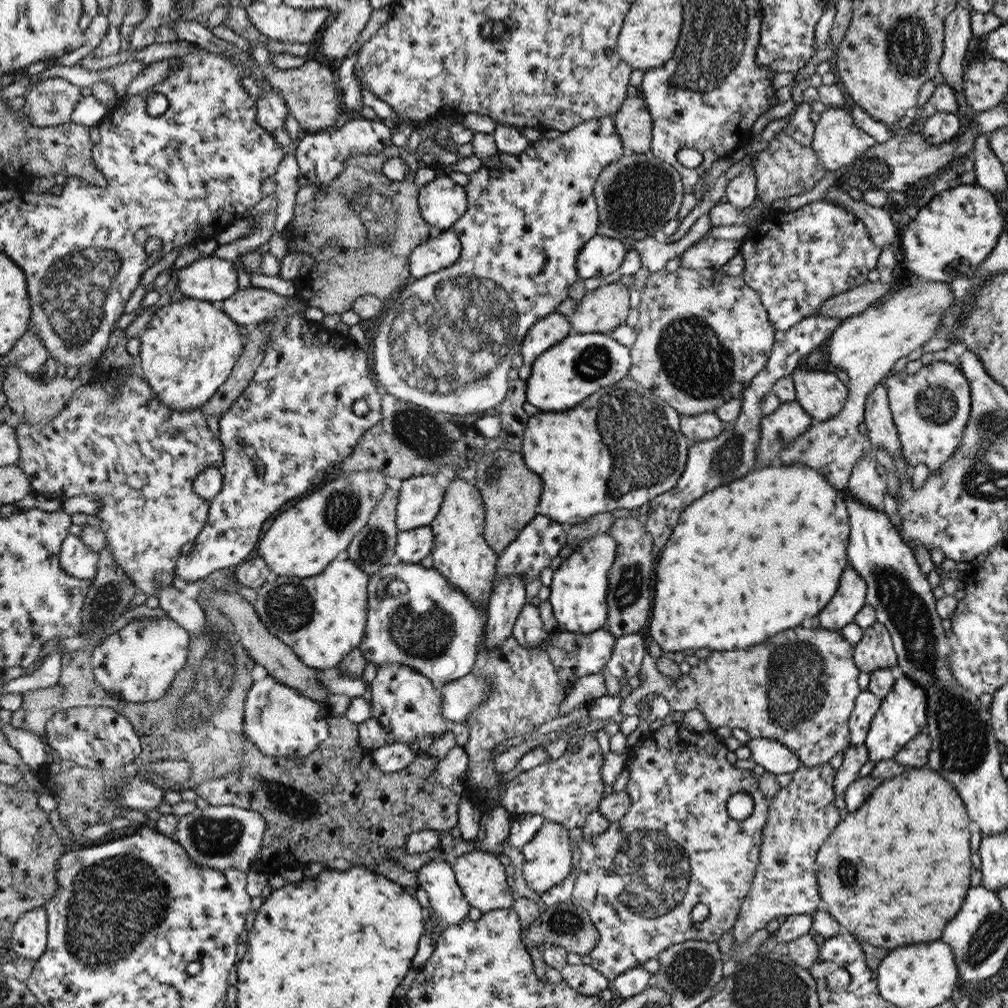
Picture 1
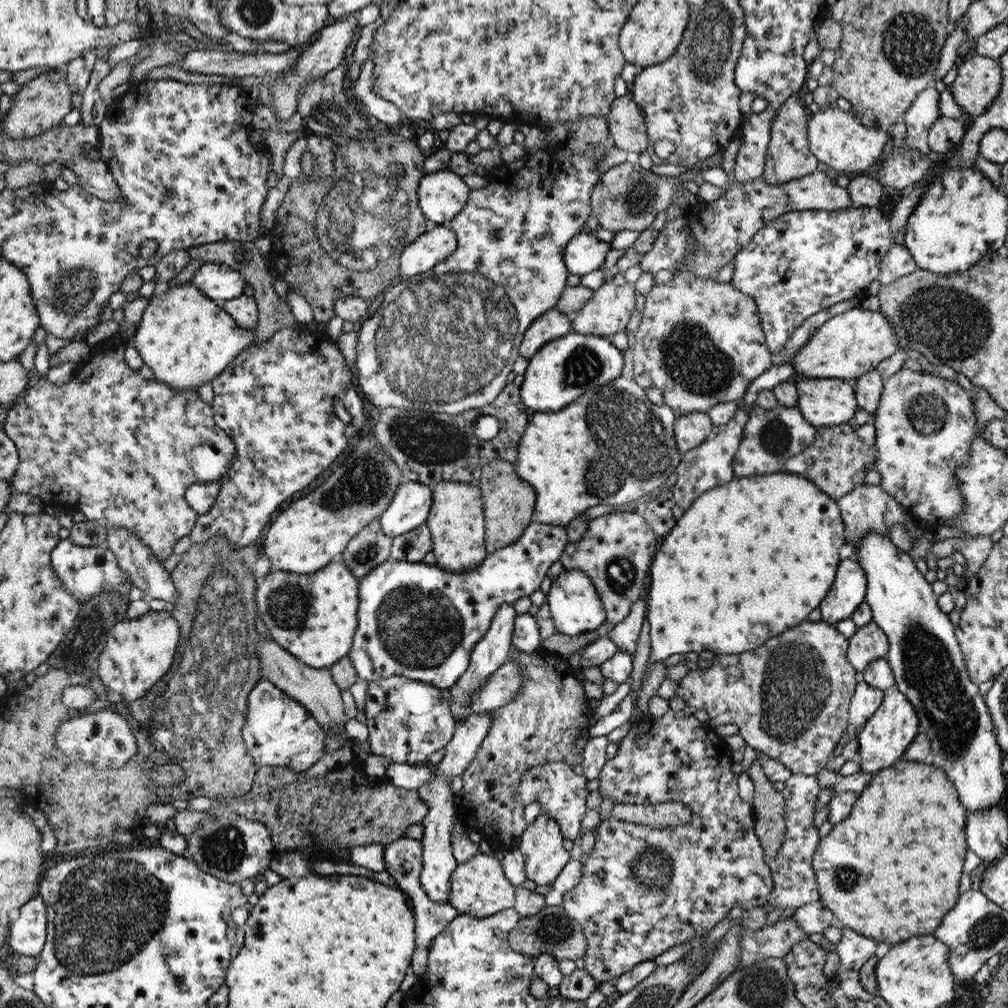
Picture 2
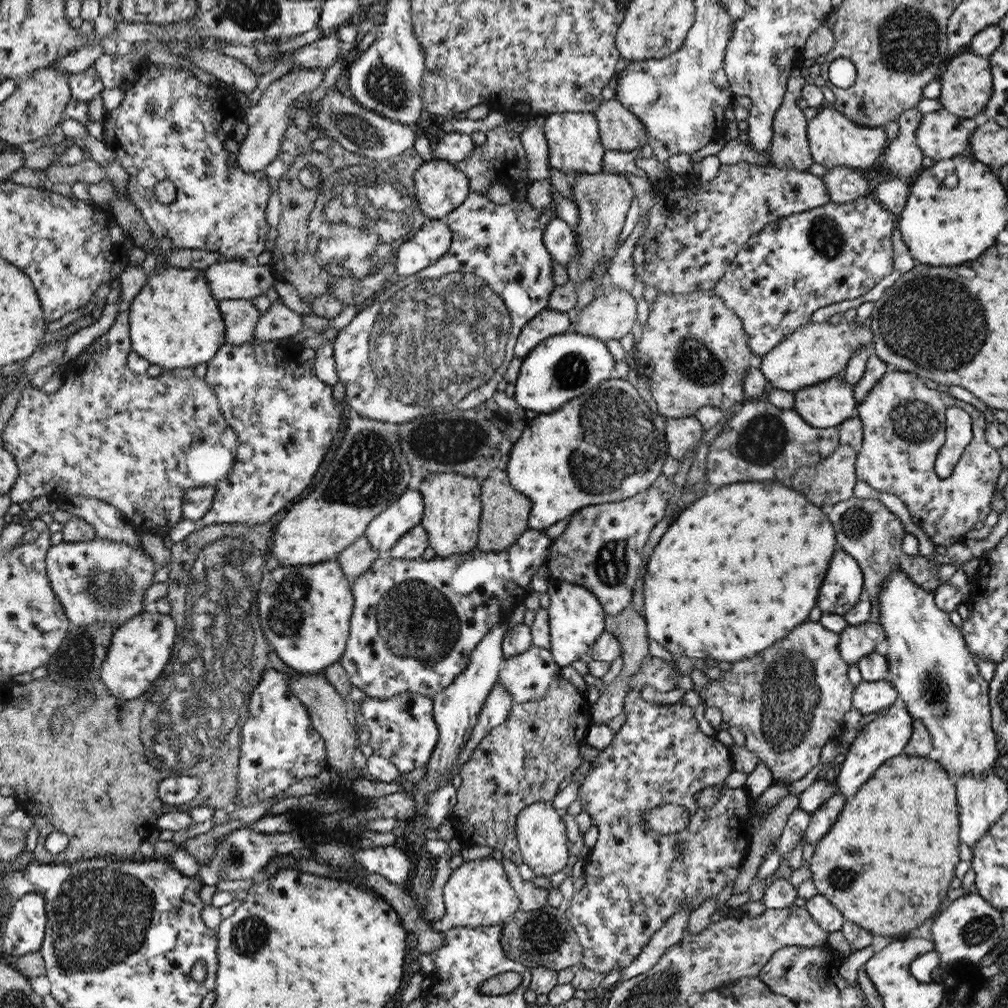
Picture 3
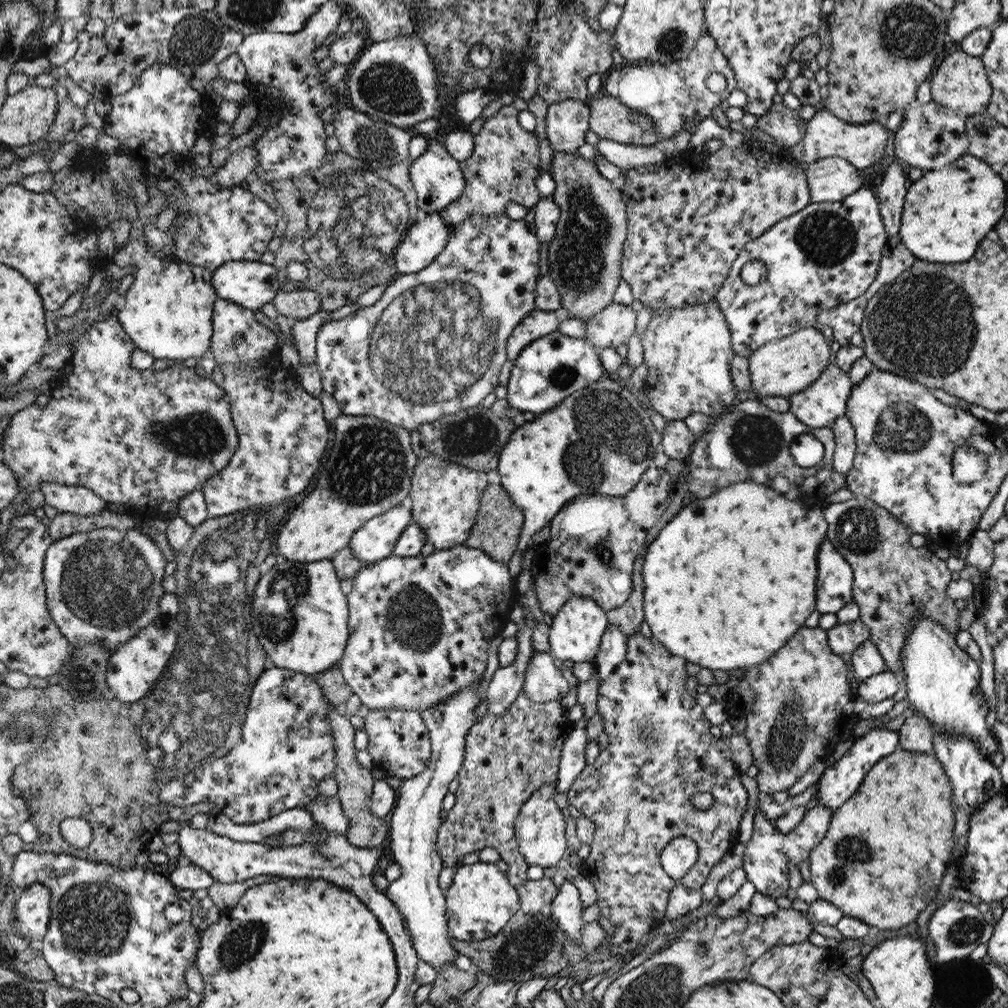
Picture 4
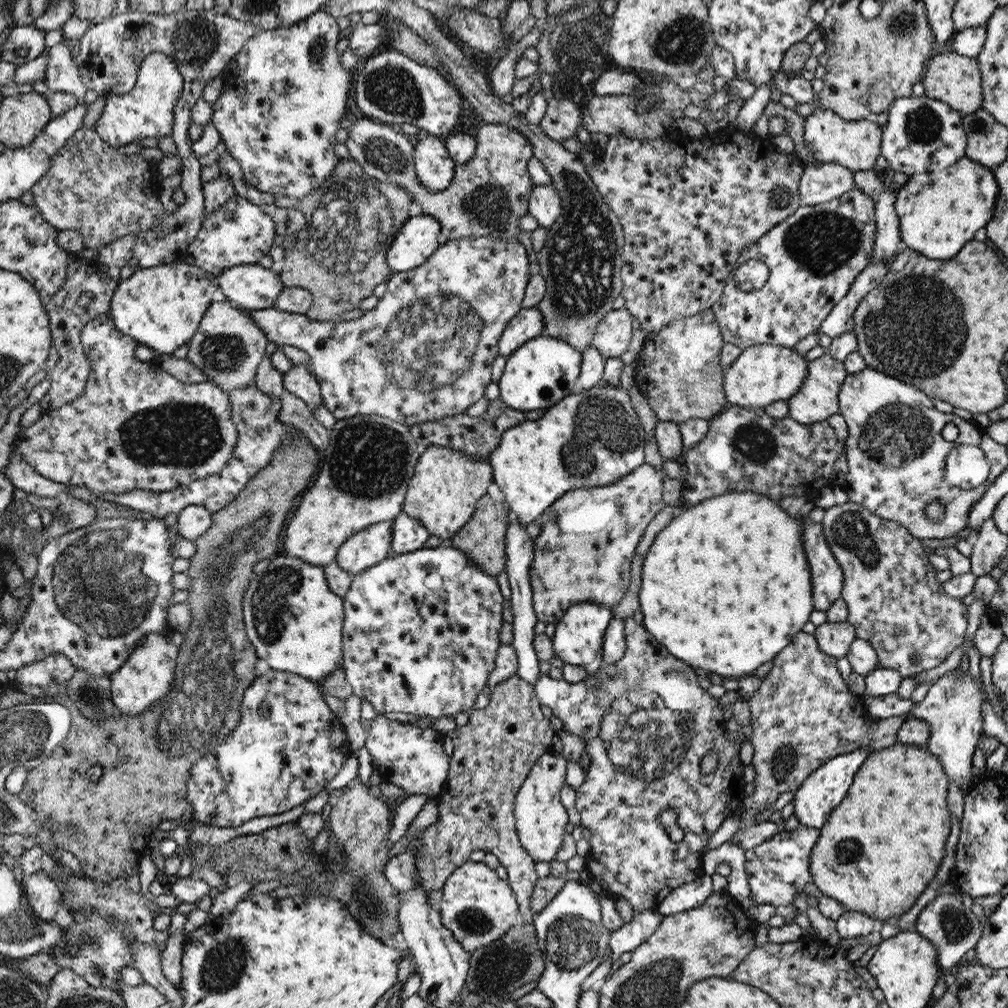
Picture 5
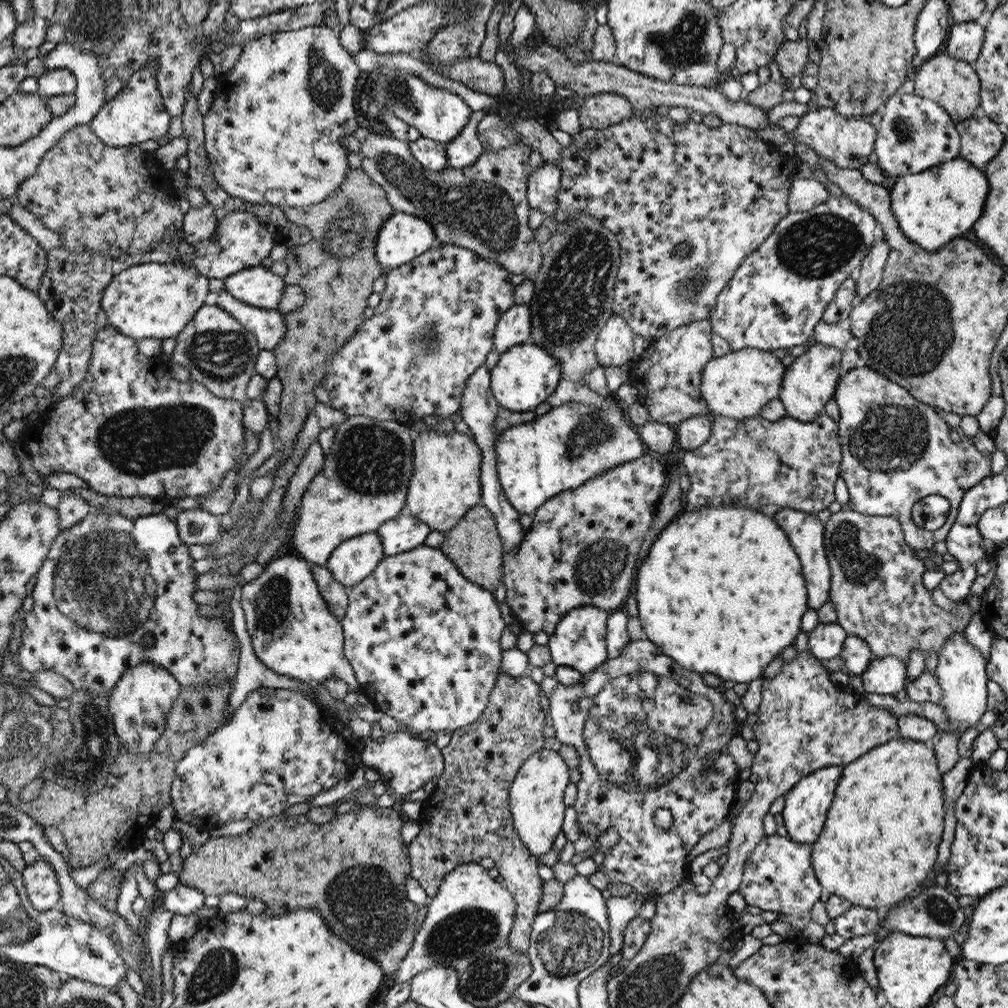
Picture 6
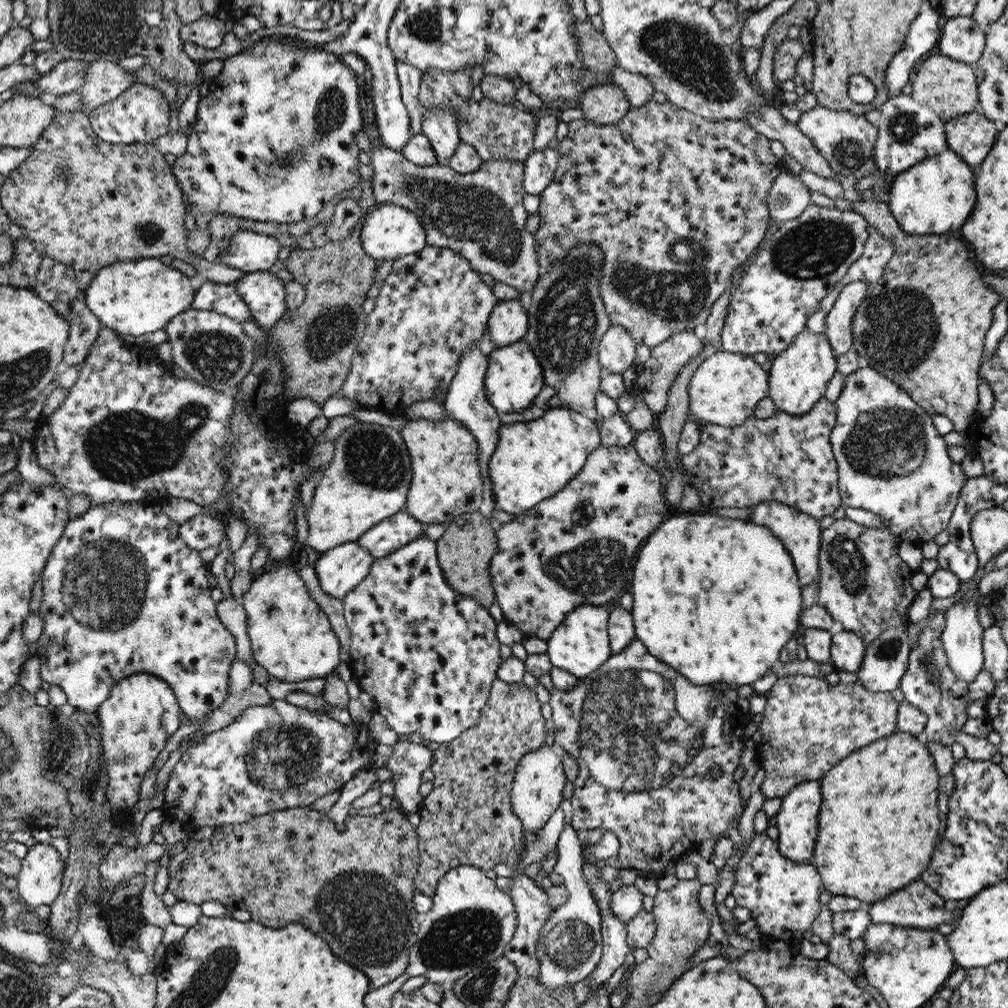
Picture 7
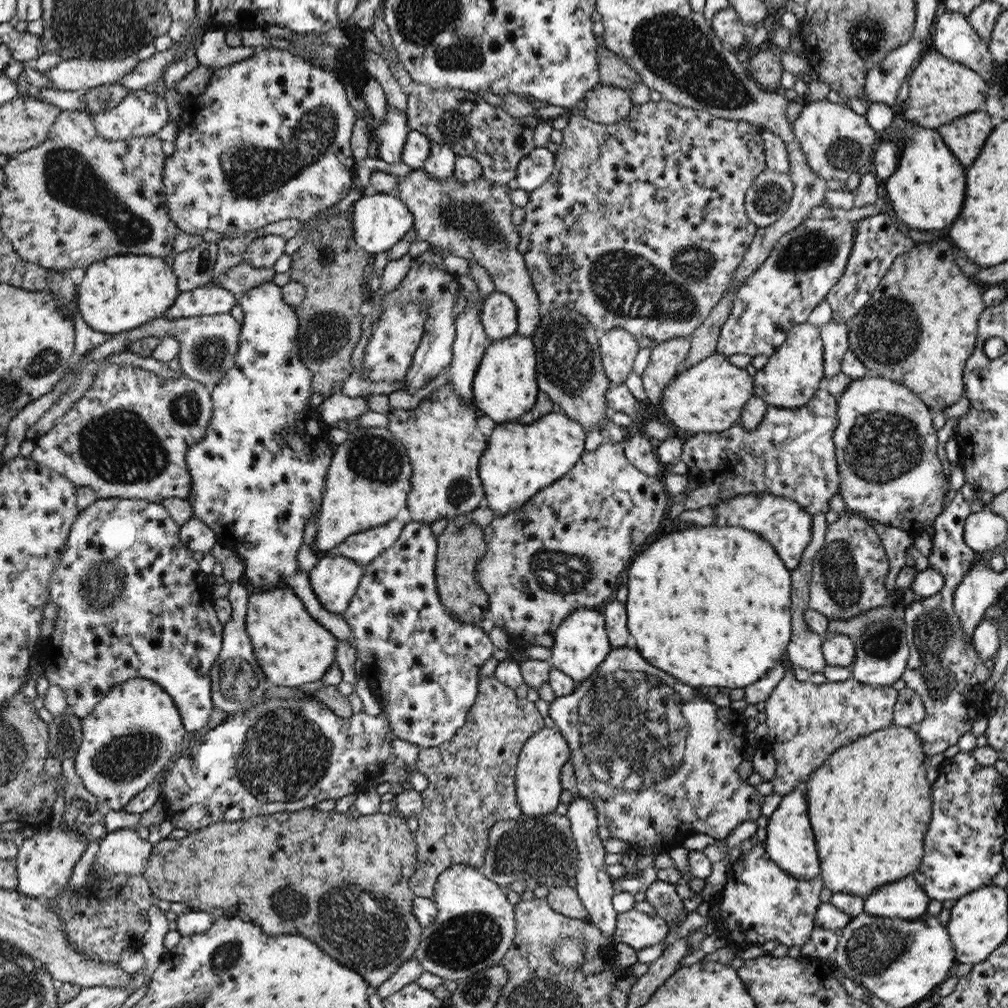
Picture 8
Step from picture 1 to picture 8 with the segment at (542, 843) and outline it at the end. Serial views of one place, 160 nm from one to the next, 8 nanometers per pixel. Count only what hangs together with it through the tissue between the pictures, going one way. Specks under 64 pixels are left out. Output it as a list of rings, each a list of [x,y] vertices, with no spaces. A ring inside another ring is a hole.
[[[555,727],[543,728],[527,740],[519,756],[518,767],[515,768],[515,791],[523,814],[531,818],[555,812],[559,804],[558,799],[563,792],[560,782],[561,768],[569,761],[570,746],[563,733]]]

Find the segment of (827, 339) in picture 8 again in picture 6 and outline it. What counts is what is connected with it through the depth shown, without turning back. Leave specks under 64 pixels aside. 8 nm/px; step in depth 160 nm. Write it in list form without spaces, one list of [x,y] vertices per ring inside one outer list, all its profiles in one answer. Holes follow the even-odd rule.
[[[879,233],[867,258],[863,260],[863,268],[860,268],[860,278],[856,280],[855,294],[860,300],[879,287],[883,280],[888,255],[890,255],[890,244],[887,243],[887,237]]]

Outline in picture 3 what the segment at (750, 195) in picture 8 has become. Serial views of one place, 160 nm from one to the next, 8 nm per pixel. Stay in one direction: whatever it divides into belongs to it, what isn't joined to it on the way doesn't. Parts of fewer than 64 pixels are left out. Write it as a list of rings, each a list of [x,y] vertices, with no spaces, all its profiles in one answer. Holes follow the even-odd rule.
[[[846,166],[829,168],[828,174],[821,178],[826,183],[830,203],[846,204],[872,194],[868,191],[868,180],[862,178],[857,170]]]

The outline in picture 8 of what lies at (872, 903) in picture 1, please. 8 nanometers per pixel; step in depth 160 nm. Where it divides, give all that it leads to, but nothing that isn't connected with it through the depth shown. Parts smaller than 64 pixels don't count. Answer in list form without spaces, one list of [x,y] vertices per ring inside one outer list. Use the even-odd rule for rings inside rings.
[[[888,727],[840,747],[801,787],[809,805],[811,827],[818,845],[819,860],[826,888],[868,898],[883,886],[919,868],[924,856],[924,837],[932,816],[931,784],[926,779],[926,755],[914,728]]]

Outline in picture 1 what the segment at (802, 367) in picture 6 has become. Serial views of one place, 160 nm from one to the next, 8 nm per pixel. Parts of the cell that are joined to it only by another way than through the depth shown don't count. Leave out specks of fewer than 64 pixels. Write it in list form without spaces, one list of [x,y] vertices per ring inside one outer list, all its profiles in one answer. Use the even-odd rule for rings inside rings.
[[[797,367],[793,372],[796,396],[814,421],[826,421],[843,410],[848,398],[848,388],[838,380],[837,374],[816,368]]]

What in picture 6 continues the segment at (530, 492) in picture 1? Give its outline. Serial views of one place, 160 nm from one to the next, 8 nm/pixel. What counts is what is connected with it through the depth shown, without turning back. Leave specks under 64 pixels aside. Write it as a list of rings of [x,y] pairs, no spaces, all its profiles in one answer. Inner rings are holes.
[[[484,504],[471,508],[458,524],[445,532],[444,542],[439,549],[454,561],[456,568],[474,584],[495,591],[500,584],[500,568],[502,568],[502,542],[496,532],[497,521],[494,513]]]

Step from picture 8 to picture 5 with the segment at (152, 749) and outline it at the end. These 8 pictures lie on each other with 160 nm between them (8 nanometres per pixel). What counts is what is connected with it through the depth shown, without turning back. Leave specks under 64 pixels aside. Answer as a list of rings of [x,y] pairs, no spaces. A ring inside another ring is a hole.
[[[156,632],[145,635],[127,663],[110,676],[111,698],[121,714],[140,715],[168,696],[174,687],[178,658],[179,646],[174,645],[172,640]]]

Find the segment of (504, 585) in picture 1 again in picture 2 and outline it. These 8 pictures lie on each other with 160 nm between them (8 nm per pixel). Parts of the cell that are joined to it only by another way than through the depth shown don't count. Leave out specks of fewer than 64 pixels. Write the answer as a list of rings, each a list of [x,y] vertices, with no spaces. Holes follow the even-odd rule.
[[[510,602],[505,603],[498,612],[495,613],[494,622],[488,628],[480,642],[476,644],[475,650],[471,656],[471,664],[467,672],[462,676],[459,682],[449,689],[452,694],[451,708],[455,717],[455,722],[465,722],[467,716],[471,714],[472,693],[476,693],[482,688],[491,675],[494,675],[510,659],[511,642],[515,635],[516,610]]]

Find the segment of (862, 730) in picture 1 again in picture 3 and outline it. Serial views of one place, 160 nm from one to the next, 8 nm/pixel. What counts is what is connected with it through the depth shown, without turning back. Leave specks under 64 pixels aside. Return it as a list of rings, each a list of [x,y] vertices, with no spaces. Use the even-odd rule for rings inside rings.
[[[888,680],[862,681],[856,686],[852,706],[864,715],[891,706],[896,701],[898,701],[896,690]]]

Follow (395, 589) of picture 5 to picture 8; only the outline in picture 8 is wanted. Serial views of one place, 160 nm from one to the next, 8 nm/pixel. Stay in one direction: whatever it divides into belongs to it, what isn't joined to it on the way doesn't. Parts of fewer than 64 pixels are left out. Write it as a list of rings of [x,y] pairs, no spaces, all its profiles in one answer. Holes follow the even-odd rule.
[[[408,518],[406,527],[403,528],[398,540],[391,547],[388,547],[386,551],[382,552],[378,558],[364,566],[364,574],[359,588],[355,592],[350,606],[342,614],[344,622],[348,624],[348,628],[352,630],[354,638],[356,638],[358,653],[357,678],[366,678],[368,681],[372,695],[380,702],[383,713],[390,721],[390,729],[394,736],[400,738],[400,740],[406,740],[412,745],[416,744],[420,749],[436,747],[439,744],[446,743],[455,736],[460,727],[464,726],[464,723],[467,722],[470,708],[475,704],[475,700],[479,698],[481,681],[478,671],[496,651],[494,644],[488,638],[488,634],[484,634],[481,625],[466,624],[466,622],[458,621],[451,614],[450,609],[440,602],[435,581],[436,553],[437,537],[431,525],[424,521],[412,521]]]

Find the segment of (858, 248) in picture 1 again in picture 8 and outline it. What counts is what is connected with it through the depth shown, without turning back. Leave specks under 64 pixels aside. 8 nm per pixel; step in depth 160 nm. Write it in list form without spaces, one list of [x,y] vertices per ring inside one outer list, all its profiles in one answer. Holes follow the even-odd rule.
[[[835,218],[805,219],[794,230],[787,232],[774,245],[771,255],[759,268],[740,285],[735,292],[730,314],[720,329],[717,350],[719,354],[732,358],[733,354],[746,354],[748,356],[771,357],[786,342],[786,335],[790,334],[792,327],[806,323],[811,312],[824,301],[846,270],[846,263],[854,248],[854,240],[858,234],[858,224],[844,226]]]

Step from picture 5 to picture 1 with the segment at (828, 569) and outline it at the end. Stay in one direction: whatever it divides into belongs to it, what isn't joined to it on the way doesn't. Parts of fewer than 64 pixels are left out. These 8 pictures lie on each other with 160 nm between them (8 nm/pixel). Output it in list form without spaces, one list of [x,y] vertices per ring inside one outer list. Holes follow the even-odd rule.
[[[847,568],[839,580],[836,594],[819,612],[820,627],[830,632],[841,631],[855,621],[864,606],[867,606],[867,581],[855,569]]]

